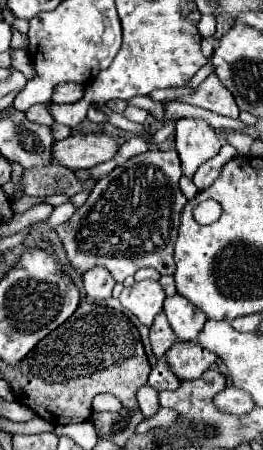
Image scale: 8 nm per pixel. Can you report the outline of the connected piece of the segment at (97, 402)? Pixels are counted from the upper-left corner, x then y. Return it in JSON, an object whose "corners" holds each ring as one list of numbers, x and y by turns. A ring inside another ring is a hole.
{"corners":[[99,394,93,400,95,412,116,412,122,409,122,404,113,394]]}

